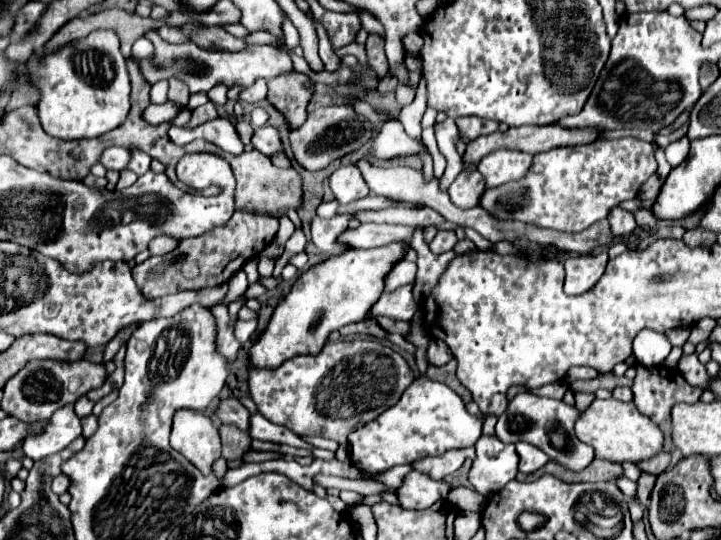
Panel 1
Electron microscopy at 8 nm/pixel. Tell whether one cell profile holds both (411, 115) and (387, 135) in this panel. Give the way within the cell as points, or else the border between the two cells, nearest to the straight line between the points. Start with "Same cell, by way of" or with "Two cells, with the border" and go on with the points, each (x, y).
Two cells, with the border (395, 117), (403, 124), (405, 131), (411, 137), (421, 138)

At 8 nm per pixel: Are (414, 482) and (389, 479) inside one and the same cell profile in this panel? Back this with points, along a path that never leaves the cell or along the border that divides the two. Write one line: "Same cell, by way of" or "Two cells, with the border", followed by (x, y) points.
Two cells, with the border (396, 490), (398, 489), (398, 486), (402, 485), (402, 482), (405, 480), (406, 474), (409, 474), (411, 471), (414, 470)

